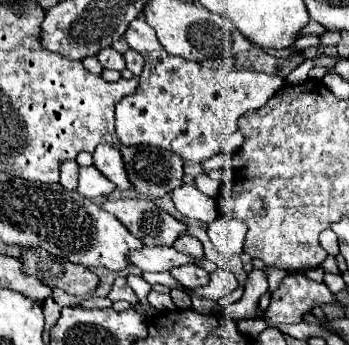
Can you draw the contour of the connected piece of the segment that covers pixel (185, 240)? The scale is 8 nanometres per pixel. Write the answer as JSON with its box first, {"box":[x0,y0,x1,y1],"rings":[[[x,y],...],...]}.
{"box":[173,234,203,258],"rings":[[[189,234],[179,236],[179,238],[175,240],[173,248],[179,250],[179,252],[183,252],[183,254],[189,254],[189,256],[193,256],[193,258],[203,258],[203,246],[201,246],[201,242],[199,242],[197,238],[189,236]]]}

